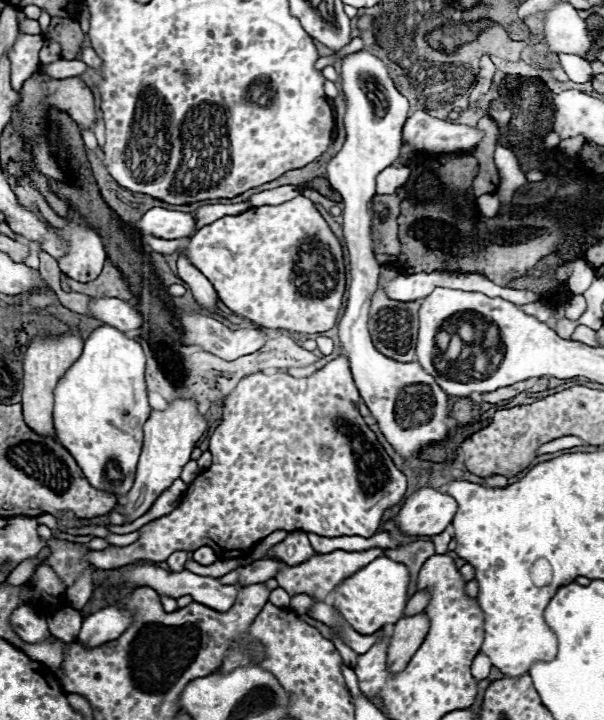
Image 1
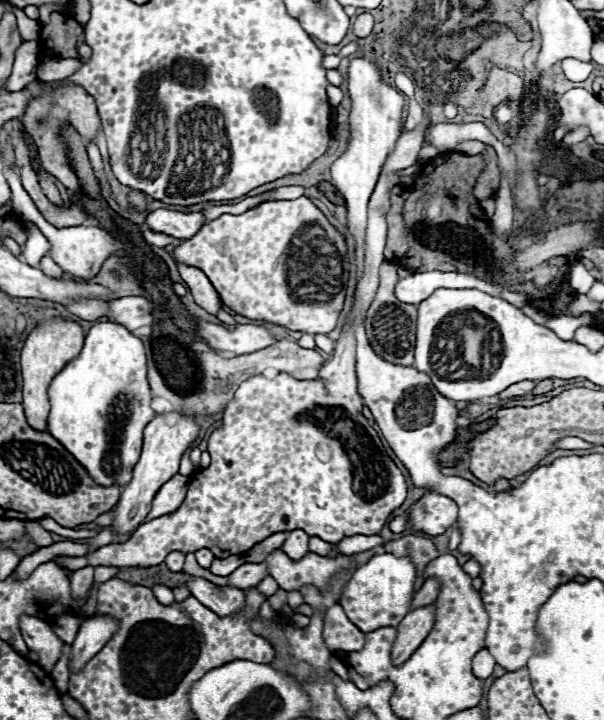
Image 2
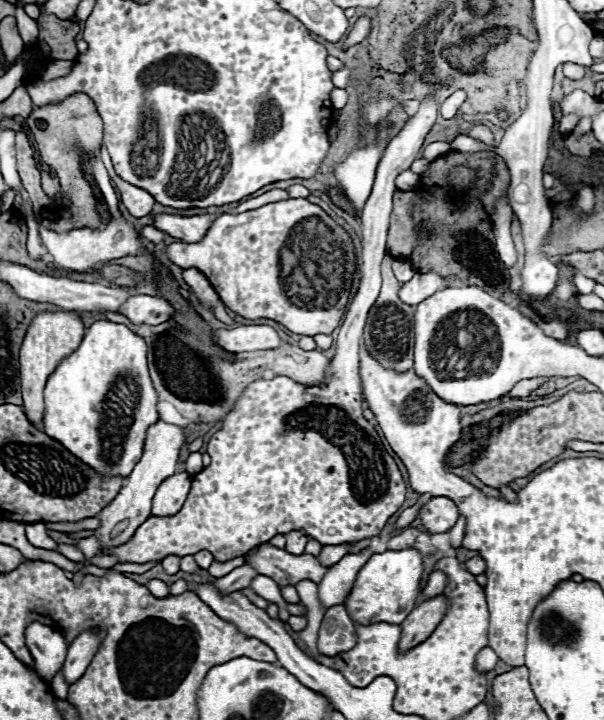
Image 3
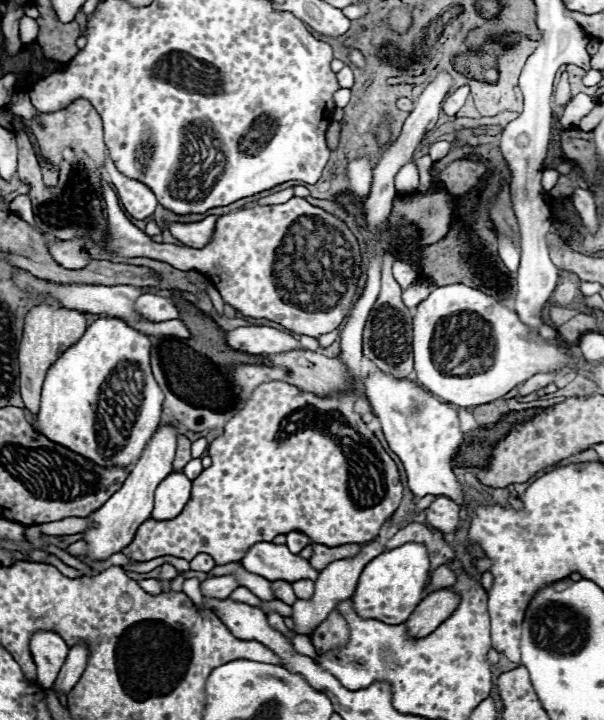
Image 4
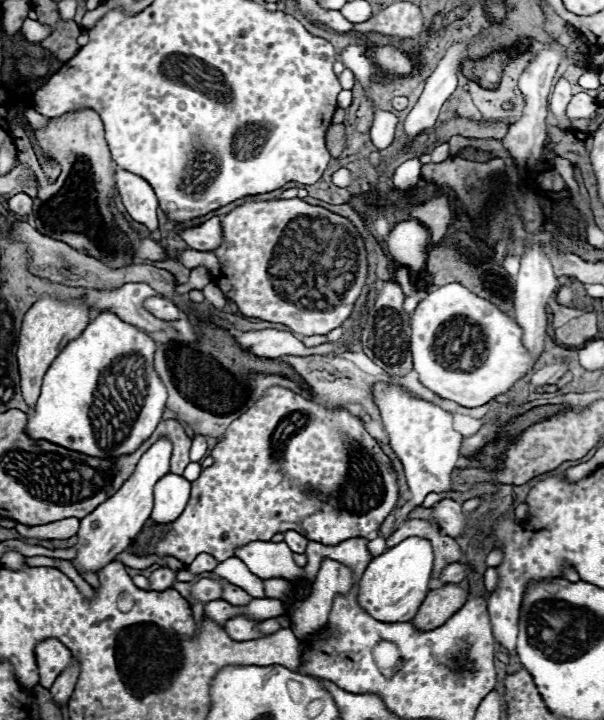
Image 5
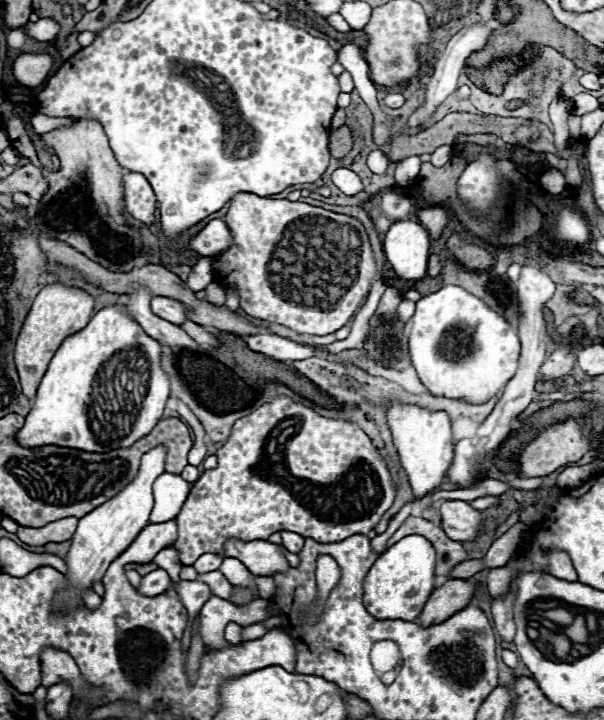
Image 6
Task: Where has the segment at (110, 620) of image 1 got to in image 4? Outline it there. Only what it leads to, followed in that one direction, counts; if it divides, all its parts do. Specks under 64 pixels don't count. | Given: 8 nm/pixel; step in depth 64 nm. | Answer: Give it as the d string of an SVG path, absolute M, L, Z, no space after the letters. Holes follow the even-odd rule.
M84 644L70 648L70 654L68 654L68 658L66 658L56 682L54 682L54 690L68 694L76 686L76 682L80 680L84 668L86 668L86 660L88 660L88 650Z

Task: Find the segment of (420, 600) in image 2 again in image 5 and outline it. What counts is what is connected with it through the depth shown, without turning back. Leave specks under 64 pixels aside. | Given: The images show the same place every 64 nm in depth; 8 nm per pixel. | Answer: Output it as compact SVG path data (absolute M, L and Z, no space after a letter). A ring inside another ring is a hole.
M456 562L456 564L450 564L450 566L442 572L440 580L442 580L442 582L462 582L462 580L468 576L470 570L472 570L472 566L466 566L466 564Z

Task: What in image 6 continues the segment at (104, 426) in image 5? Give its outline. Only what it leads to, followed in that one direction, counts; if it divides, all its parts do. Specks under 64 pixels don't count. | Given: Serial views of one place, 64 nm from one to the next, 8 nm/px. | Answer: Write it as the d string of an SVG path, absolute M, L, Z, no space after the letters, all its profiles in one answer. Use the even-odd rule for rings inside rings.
M110 304L98 310L86 328L68 336L38 386L36 402L26 416L24 426L16 432L14 440L20 446L66 446L86 452L110 452L116 448L128 448L136 440L150 434L160 422L166 400L170 396L170 380L162 370L162 346L150 338L126 312L122 304Z

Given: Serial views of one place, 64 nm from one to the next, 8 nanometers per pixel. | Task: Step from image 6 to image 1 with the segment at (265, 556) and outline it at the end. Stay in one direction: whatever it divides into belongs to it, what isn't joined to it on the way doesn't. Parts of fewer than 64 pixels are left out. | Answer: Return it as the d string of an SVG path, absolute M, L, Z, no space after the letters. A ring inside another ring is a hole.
M368 548L362 552L336 550L330 554L314 554L298 566L288 566L286 562L282 562L282 566L274 578L278 580L280 588L284 588L288 594L310 594L318 602L322 602L328 596L328 592L332 592L334 586L338 586L338 582L350 578L350 574L354 574L354 570L360 570L362 566L366 566L366 562L372 562L374 558L378 558L382 554L384 554L382 548Z

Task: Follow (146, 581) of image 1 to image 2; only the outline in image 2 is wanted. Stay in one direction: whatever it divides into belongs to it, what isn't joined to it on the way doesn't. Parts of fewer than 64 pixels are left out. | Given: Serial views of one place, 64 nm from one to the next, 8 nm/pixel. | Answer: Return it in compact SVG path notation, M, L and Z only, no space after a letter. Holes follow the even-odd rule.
M192 576L190 580L184 582L190 592L210 610L214 610L218 616L230 616L230 614L240 614L246 606L246 596L244 590L238 588L220 588L204 578Z

